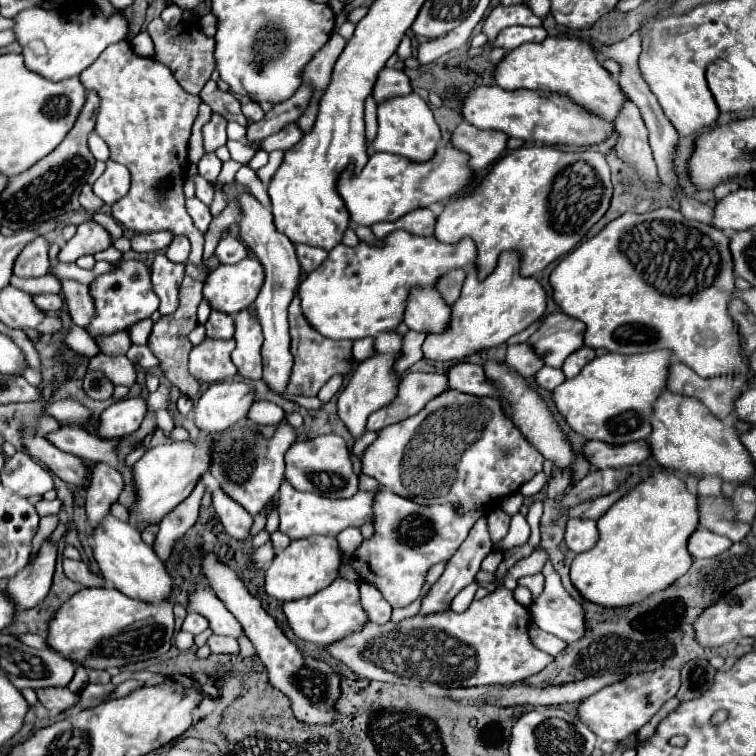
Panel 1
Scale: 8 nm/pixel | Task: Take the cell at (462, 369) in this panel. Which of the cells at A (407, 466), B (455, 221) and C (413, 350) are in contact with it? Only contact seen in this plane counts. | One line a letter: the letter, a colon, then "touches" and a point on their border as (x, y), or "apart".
A: touches (472, 394)
B: apart
C: apart

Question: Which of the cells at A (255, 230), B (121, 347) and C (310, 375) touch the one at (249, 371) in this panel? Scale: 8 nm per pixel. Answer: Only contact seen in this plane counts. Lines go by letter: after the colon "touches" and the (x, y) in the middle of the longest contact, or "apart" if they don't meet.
A: touches (261, 346)
B: apart
C: apart

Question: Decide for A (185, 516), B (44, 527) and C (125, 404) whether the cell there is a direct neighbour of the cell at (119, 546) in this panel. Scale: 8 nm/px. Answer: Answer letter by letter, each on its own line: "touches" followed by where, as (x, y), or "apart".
A: touches (157, 554)
B: apart
C: apart

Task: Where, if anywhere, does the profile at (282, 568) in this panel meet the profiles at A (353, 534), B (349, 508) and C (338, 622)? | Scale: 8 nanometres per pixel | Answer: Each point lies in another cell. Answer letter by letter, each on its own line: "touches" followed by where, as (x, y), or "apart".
A: touches (339, 546)
B: touches (312, 535)
C: touches (312, 593)

